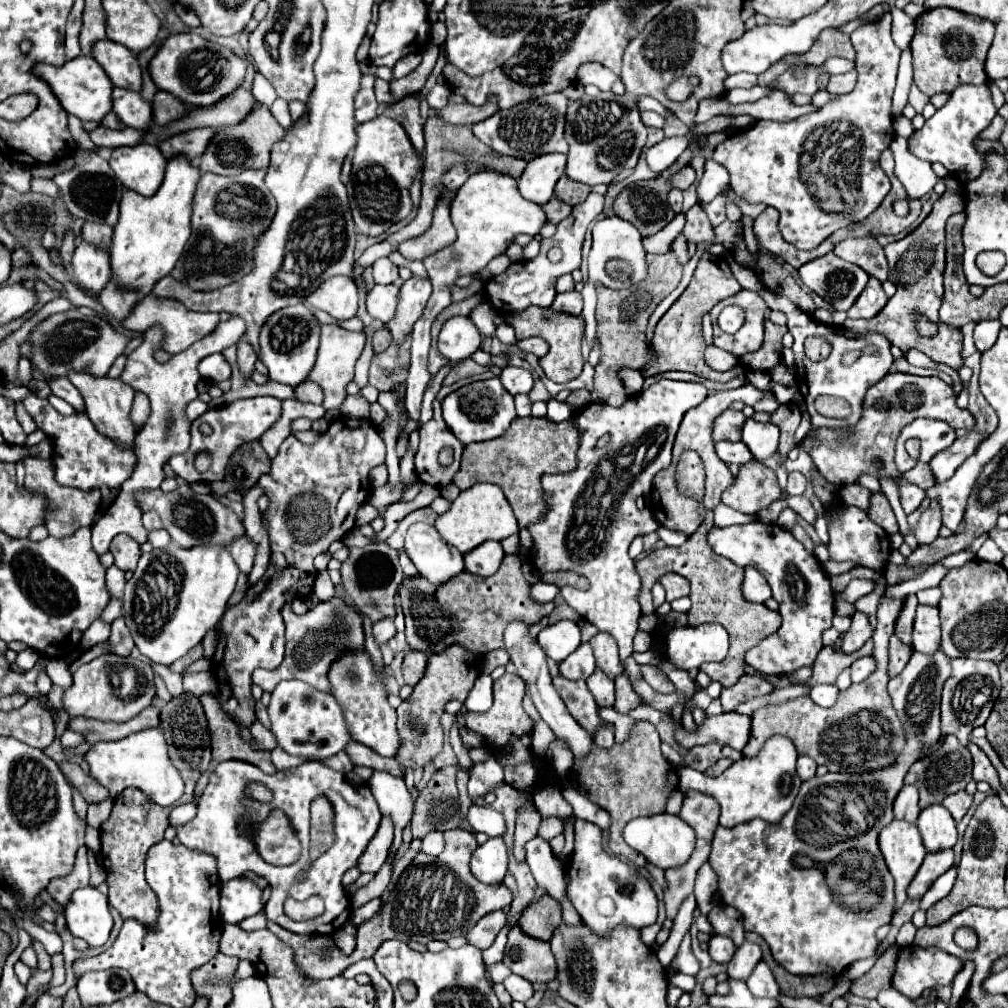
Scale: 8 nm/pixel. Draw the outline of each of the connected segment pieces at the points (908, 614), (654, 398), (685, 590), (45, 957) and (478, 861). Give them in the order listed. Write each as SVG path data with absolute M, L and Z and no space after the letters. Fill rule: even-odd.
M909 595L905 599L905 607L895 623L895 635L905 643L911 645L911 631L913 631L913 621L915 621L915 607L917 607L917 597Z
M661 379L661 381L653 383L649 389L641 391L639 397L637 397L637 395L629 397L629 399L625 401L623 407L609 407L609 405L605 405L605 403L591 403L589 407L585 407L583 411L579 411L579 413L575 415L577 427L579 427L579 431L581 431L581 447L579 447L579 451L577 451L577 469L571 471L571 473L561 473L561 475L543 475L543 479L541 479L543 491L545 491L545 499L549 501L549 509L547 509L547 513L545 513L545 517L543 517L541 523L535 523L533 527L529 527L529 531L531 531L531 535L533 535L533 541L535 541L535 545L533 545L533 549L531 549L531 555L533 555L531 559L535 559L535 567L537 567L539 571L563 571L563 569L565 569L565 571L575 571L575 573L579 573L579 575L583 575L583 577L589 579L591 587L589 587L587 591L581 591L581 589L575 589L575 587L563 587L561 595L563 595L563 599L565 599L565 601L567 601L585 621L593 623L599 631L605 631L605 633L613 635L613 639L615 639L617 645L619 645L621 661L625 661L625 659L633 653L633 637L635 637L635 633L637 633L637 621L639 621L639 617L641 617L641 607L639 607L641 577L639 577L639 573L635 571L635 563L633 563L633 559L627 555L627 549L629 549L629 545L631 545L631 541L633 541L635 537L653 533L653 531L657 531L657 527L659 527L659 523L653 519L653 515L651 515L649 511L639 511L639 509L635 507L635 499L637 499L639 495L643 495L645 491L651 491L651 483L653 483L653 477L655 477L657 471L669 467L669 463L671 463L673 439L675 439L675 433L677 433L677 427L679 427L683 415L685 415L691 407L697 407L707 395L709 395L709 391L707 391L707 387L705 387L703 383L685 383L685 381L667 381L667 379ZM603 435L611 435L609 445L597 447L597 441L599 441Z
M673 573L663 575L661 577L661 585L667 591L667 601L669 603L675 601L675 599L679 599L679 597L689 595L689 581L685 577L681 577L681 575L673 575Z
M33 941L33 947L35 947L37 957L39 957L39 965L37 965L37 969L41 969L41 971L51 969L51 957L49 957L49 953L41 947L41 943L39 943L39 941Z
M489 839L475 849L471 859L471 873L487 885L499 885L507 873L507 847L503 839Z

